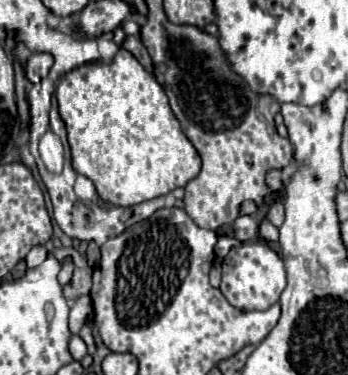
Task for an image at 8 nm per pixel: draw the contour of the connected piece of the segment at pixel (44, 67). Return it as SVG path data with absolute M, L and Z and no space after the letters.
M31 54L25 64L25 76L31 84L37 84L41 78L49 74L49 68L53 64L51 54Z

